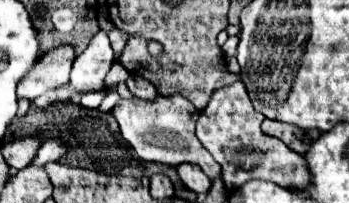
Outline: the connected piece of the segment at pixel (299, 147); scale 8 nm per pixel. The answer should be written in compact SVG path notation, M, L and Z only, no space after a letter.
M264 119L262 131L266 135L278 137L282 143L286 143L296 153L308 151L310 149L310 143L314 143L320 137L320 131L318 129L300 129L300 127L294 127L294 125L278 123L274 119Z

